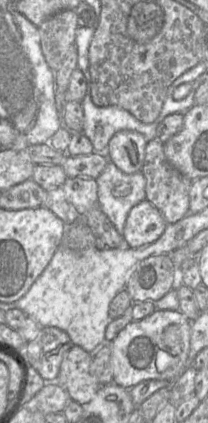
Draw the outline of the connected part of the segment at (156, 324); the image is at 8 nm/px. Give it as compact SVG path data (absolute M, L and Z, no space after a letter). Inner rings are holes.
M155 310L139 321L132 321L122 329L112 342L111 366L113 383L130 389L144 380L156 379L175 382L188 366L191 322L180 311ZM159 351L170 354L169 367L159 371L156 358Z

